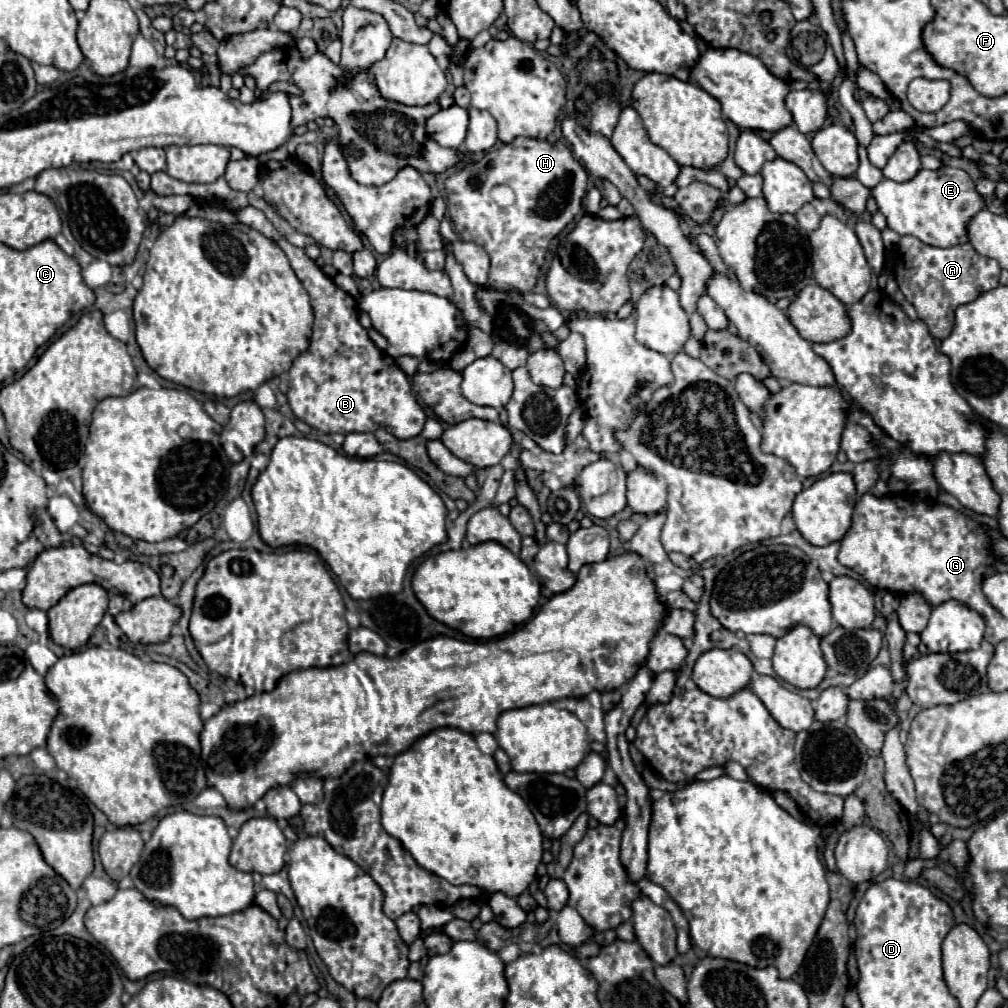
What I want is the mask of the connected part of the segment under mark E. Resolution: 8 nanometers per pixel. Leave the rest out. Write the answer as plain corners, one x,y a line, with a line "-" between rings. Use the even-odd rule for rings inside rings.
942,166
940,170
920,170
912,180
908,182
892,182
892,180
882,180
874,190
872,190
878,210
886,216
888,228
892,228
898,234
910,234
922,240
924,244
938,246
938,248
948,248
948,246
958,246
968,242
968,222
986,208
986,198
976,192
976,182
970,178
968,172
952,166

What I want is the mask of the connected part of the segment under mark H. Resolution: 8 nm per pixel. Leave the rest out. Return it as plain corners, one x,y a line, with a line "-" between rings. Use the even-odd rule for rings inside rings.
518,136
510,144
486,152
480,160
466,164
464,170
446,180
448,212
458,236
480,244
490,256
488,284
504,290
534,288
544,254
554,236
558,236
582,210
588,174
574,160
570,148
562,142
-
506,184
514,192
514,202
504,206
488,194
494,186

